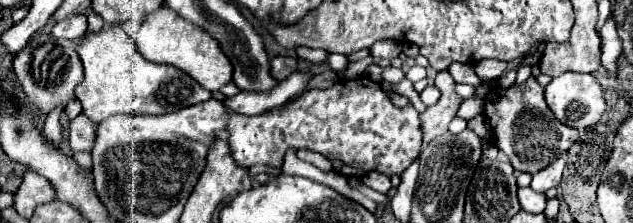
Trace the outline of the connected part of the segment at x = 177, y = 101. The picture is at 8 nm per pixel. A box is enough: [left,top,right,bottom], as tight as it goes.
[75,24,211,124]

